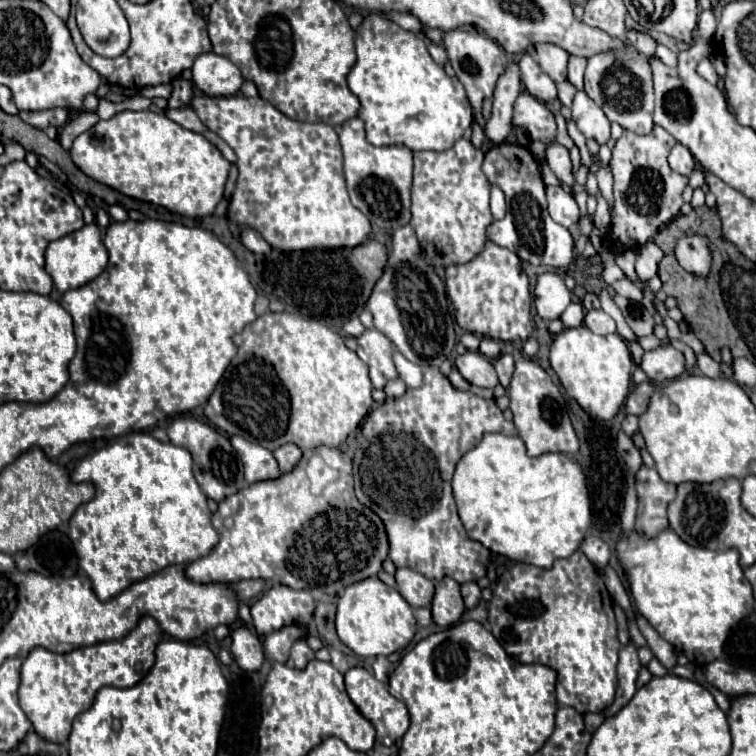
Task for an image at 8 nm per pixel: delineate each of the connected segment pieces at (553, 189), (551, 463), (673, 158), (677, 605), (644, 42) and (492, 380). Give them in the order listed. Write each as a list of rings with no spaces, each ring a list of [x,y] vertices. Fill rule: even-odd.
[[[548,186],[546,196],[548,196],[548,212],[558,224],[570,228],[578,222],[580,210],[574,196],[568,190],[564,190],[562,186]]]
[[[484,434],[482,440],[456,464],[452,488],[458,514],[468,536],[478,540],[490,552],[510,560],[550,568],[556,560],[568,558],[574,550],[578,550],[590,528],[590,496],[582,468],[570,456],[562,454],[542,454],[530,458],[520,436]]]
[[[676,144],[676,146],[672,148],[672,152],[670,152],[670,156],[668,156],[668,164],[670,164],[670,168],[672,168],[674,172],[684,174],[684,176],[690,176],[692,170],[694,170],[694,166],[696,166],[692,152],[690,152],[686,146],[682,146],[682,144]]]
[[[666,528],[654,538],[646,538],[636,530],[628,536],[620,534],[616,554],[628,576],[636,612],[696,666],[720,658],[728,630],[752,612],[752,588],[738,564],[736,550],[690,546],[672,528]]]
[[[626,30],[626,40],[644,56],[652,56],[656,50],[656,40],[646,34],[646,32],[636,32],[636,30]]]
[[[466,352],[462,356],[456,356],[454,364],[460,370],[460,374],[474,386],[494,390],[500,384],[492,362],[486,356],[482,356],[480,352]]]

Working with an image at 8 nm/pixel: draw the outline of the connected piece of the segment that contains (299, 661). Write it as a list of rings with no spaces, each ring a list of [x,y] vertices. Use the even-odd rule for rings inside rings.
[[[296,640],[292,650],[290,650],[290,658],[286,664],[290,668],[304,668],[312,658],[314,658],[314,650],[310,650],[306,640]]]

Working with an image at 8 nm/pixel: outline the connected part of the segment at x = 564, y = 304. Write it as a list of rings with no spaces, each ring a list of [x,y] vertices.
[[[544,272],[542,276],[538,276],[534,288],[534,304],[542,320],[550,322],[558,318],[568,308],[570,302],[572,302],[572,292],[566,288],[560,274]]]

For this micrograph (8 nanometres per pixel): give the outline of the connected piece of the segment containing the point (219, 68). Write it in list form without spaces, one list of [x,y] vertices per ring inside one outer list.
[[[214,52],[200,54],[192,64],[192,82],[208,96],[232,96],[242,86],[242,74],[236,64]]]

